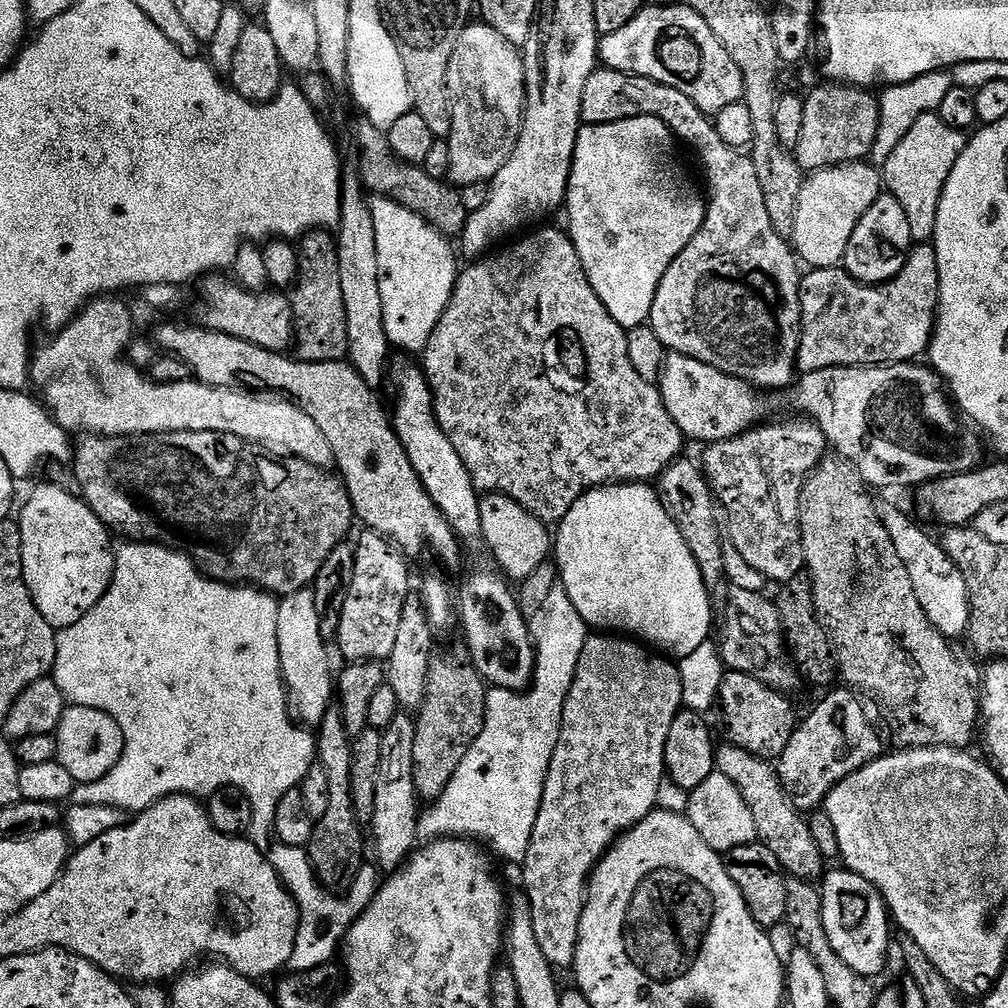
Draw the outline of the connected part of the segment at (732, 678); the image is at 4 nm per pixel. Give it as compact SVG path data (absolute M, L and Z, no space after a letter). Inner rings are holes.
M725 671L720 687L718 712L724 715L724 728L728 731L727 739L750 754L760 756L769 762L776 762L789 745L791 735L794 734L798 725L798 716L796 718L796 712L788 700L791 699L785 693L776 692L770 686L758 682L758 678L750 674Z

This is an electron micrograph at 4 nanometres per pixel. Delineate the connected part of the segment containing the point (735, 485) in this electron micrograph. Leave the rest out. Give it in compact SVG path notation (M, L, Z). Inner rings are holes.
M799 418L800 420L784 420L781 424L768 424L749 428L743 432L741 436L735 436L733 440L719 440L717 444L709 444L703 449L704 460L702 459L702 471L708 478L709 484L712 485L712 495L716 497L718 504L725 507L730 512L730 526L728 527L726 536L729 541L732 541L734 546L738 548L739 553L746 558L750 565L758 570L759 574L765 576L768 582L776 583L776 586L782 586L790 578L801 575L805 571L804 566L804 551L802 550L802 534L800 533L800 492L804 488L804 482L824 459L829 451L830 445L828 439L822 434L822 430L816 423L807 419Z

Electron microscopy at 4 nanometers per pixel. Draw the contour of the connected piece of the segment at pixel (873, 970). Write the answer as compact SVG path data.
M847 870L829 871L822 880L822 895L824 899L824 924L830 945L837 951L838 958L846 962L858 974L875 978L884 968L888 960L888 924L890 928L890 913L884 903L883 894L866 878Z

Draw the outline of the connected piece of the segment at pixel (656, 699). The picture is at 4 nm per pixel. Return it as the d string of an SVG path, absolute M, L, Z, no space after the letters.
M592 634L589 635L586 646L582 646L582 654L578 658L578 670L574 674L574 682L570 686L570 694L566 694L566 706L562 710L562 726L561 734L558 736L558 746L554 750L549 772L544 779L544 793L530 838L530 850L526 850L526 858L522 865L524 888L528 891L526 899L528 905L532 907L532 917L534 918L534 938L538 938L538 946L542 946L542 954L546 954L552 967L557 970L571 969L575 965L578 930L582 922L584 904L588 901L588 882L592 878L592 871L608 853L608 849L625 832L630 831L638 822L642 822L642 818L646 818L651 812L657 811L658 790L666 779L664 771L666 738L670 735L670 726L674 722L674 718L682 711L683 702L680 669L667 655L620 634Z

